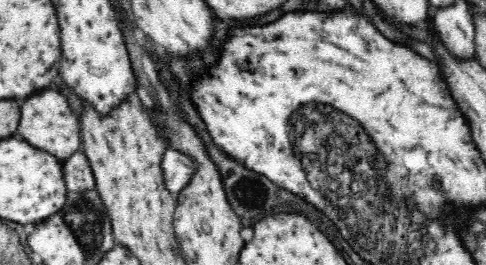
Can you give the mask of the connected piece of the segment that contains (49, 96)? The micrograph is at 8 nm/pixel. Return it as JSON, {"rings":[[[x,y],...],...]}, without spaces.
{"rings":[[[43,91],[43,95],[35,95],[35,99],[29,99],[23,107],[23,119],[19,125],[19,135],[27,143],[45,149],[47,153],[55,155],[61,161],[71,159],[77,151],[82,151],[81,129],[76,113],[71,110],[65,97],[55,91]]]}

